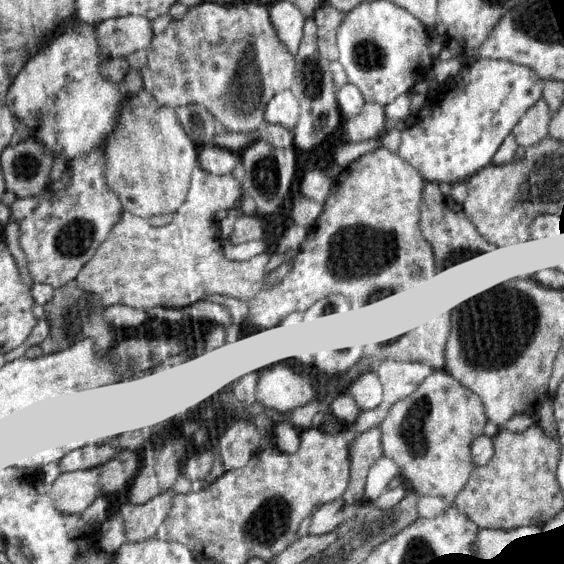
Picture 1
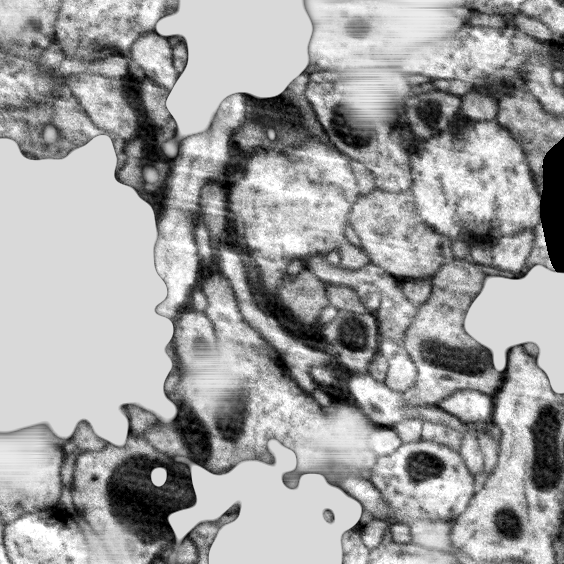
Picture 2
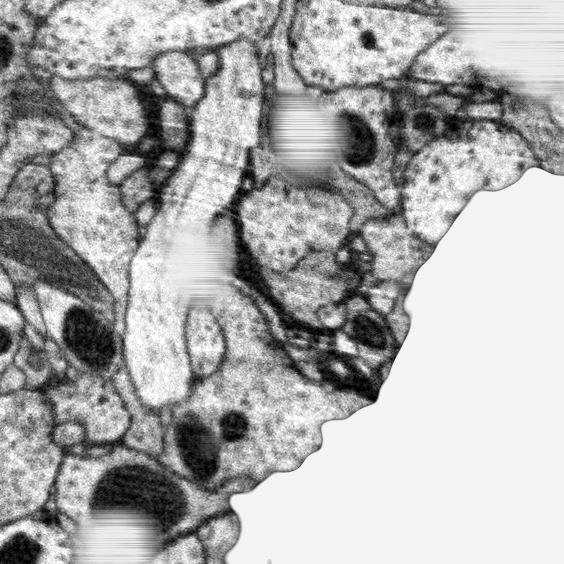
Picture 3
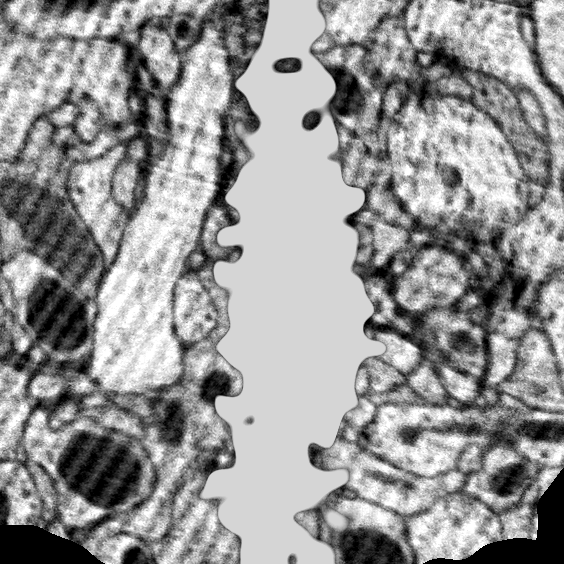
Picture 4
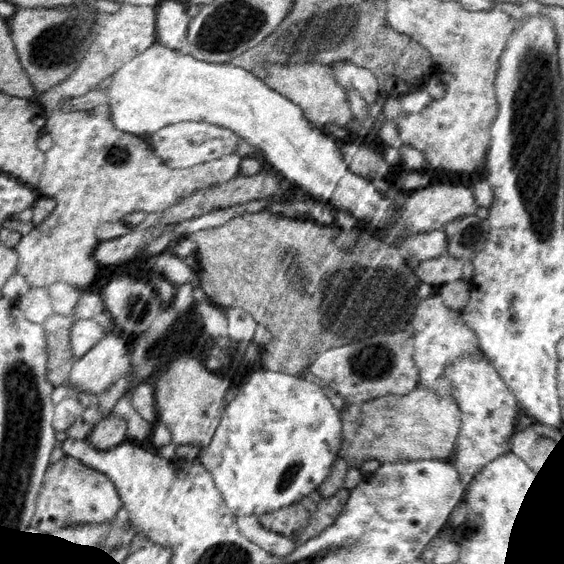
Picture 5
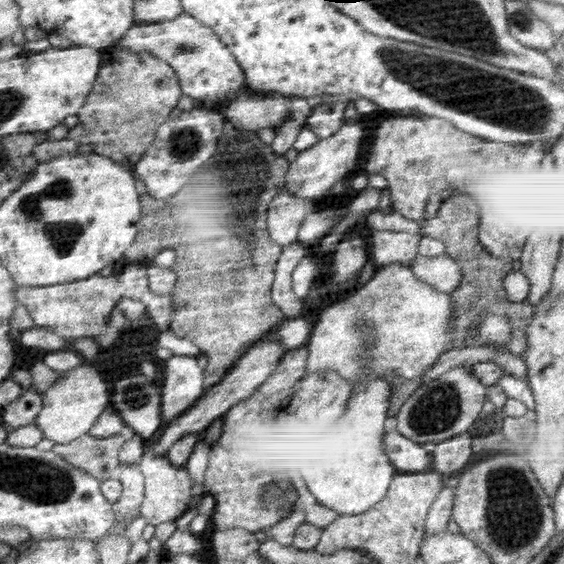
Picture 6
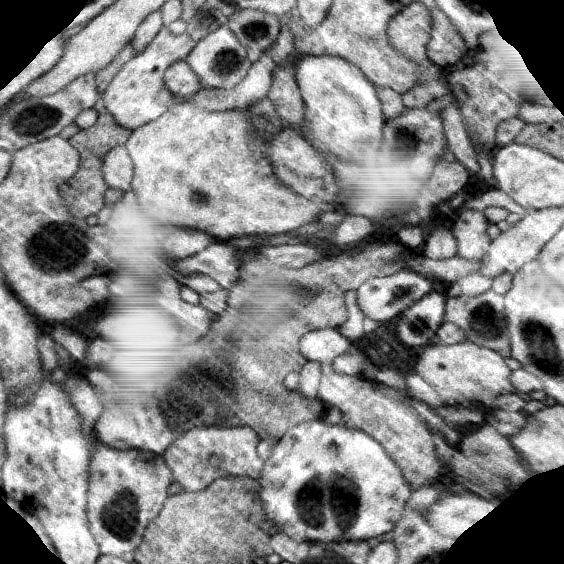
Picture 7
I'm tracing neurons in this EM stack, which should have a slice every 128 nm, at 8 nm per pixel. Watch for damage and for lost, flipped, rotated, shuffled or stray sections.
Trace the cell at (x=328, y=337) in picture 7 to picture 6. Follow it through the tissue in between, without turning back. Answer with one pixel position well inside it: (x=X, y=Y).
(x=86, y=309)

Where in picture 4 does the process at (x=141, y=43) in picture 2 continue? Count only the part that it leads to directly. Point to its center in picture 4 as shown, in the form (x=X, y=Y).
(x=161, y=59)

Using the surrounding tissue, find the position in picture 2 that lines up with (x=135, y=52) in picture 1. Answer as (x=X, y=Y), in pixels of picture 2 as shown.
(x=486, y=256)

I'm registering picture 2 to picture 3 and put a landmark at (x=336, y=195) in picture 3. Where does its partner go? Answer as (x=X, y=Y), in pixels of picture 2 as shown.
(x=336, y=172)

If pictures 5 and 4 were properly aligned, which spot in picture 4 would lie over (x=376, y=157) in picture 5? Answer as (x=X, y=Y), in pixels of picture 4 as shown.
(x=154, y=144)

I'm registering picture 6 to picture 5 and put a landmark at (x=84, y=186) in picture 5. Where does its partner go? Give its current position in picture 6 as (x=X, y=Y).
(x=238, y=483)

